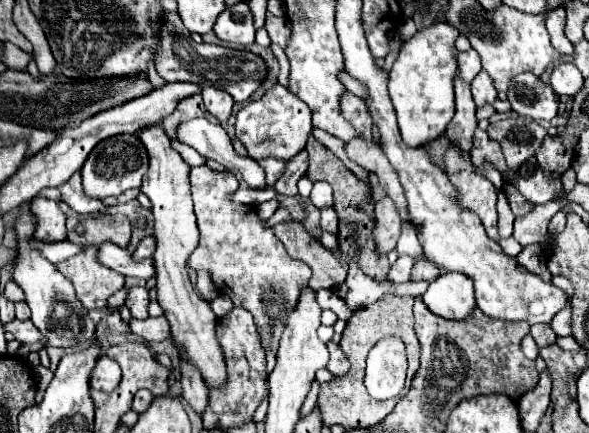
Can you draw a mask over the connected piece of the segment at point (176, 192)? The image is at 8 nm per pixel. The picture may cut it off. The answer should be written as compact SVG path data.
M162 123L148 125L142 131L138 131L140 141L144 143L150 159L150 169L144 177L142 191L152 201L154 209L154 237L158 241L154 261L156 261L156 279L158 279L158 303L164 309L164 315L172 329L172 339L176 345L184 349L190 363L194 363L202 379L208 387L222 387L224 375L226 375L226 363L222 357L222 349L214 337L214 325L216 315L210 309L210 303L198 297L190 285L188 267L186 261L190 253L198 245L198 227L196 217L192 211L192 197L190 197L190 183L188 163L172 149L170 139L166 137L166 131Z

